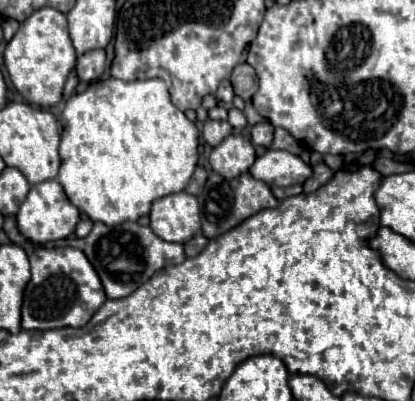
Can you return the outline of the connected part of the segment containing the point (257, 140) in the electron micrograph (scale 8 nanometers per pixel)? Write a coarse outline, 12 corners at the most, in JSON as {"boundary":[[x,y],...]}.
{"boundary":[[257,123],[251,141],[261,147],[271,147],[273,125]]}

